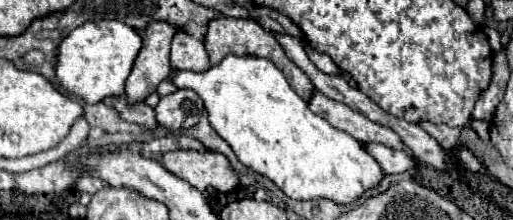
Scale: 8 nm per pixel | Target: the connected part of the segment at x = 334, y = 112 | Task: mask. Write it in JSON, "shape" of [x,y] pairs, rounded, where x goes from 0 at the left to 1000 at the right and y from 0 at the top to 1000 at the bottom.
{"shape":[[[614,414],[614,432],[606,441],[602,486],[610,514],[637,541],[653,586],[680,605],[684,623],[692,623],[704,650],[743,650],[762,677],[789,677],[782,623],[770,595],[762,595],[739,559],[727,559],[712,523],[688,505],[684,486],[676,486],[669,468],[657,468],[657,459],[634,441],[622,414]]]}

